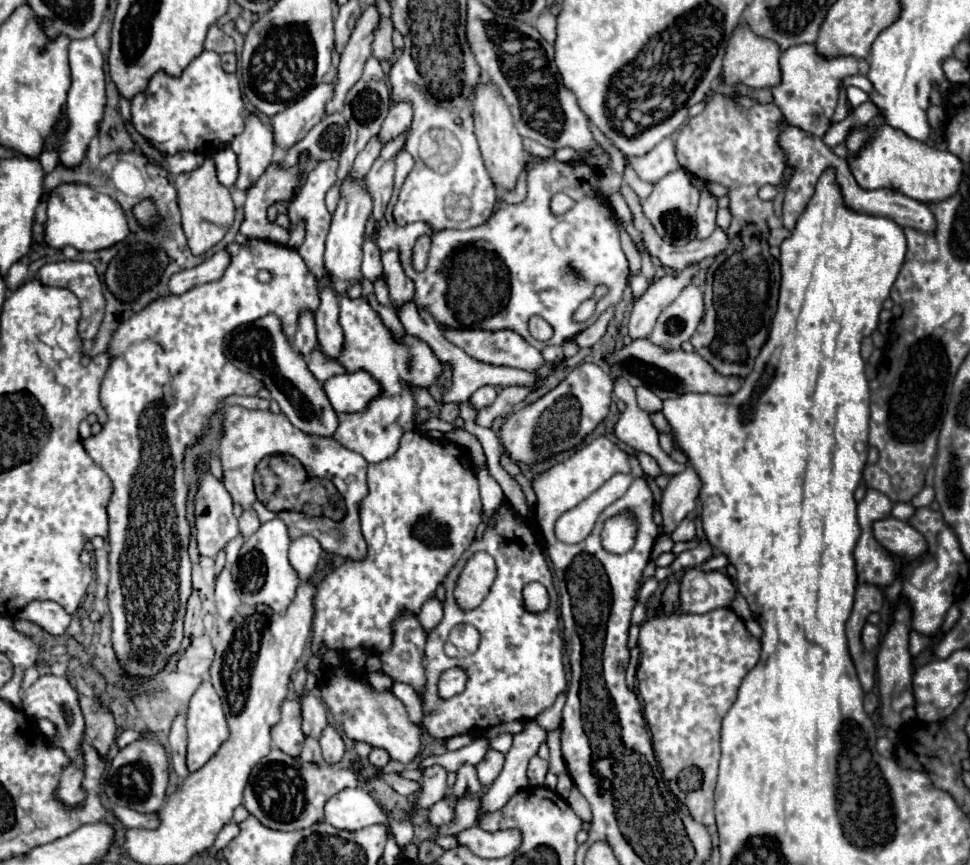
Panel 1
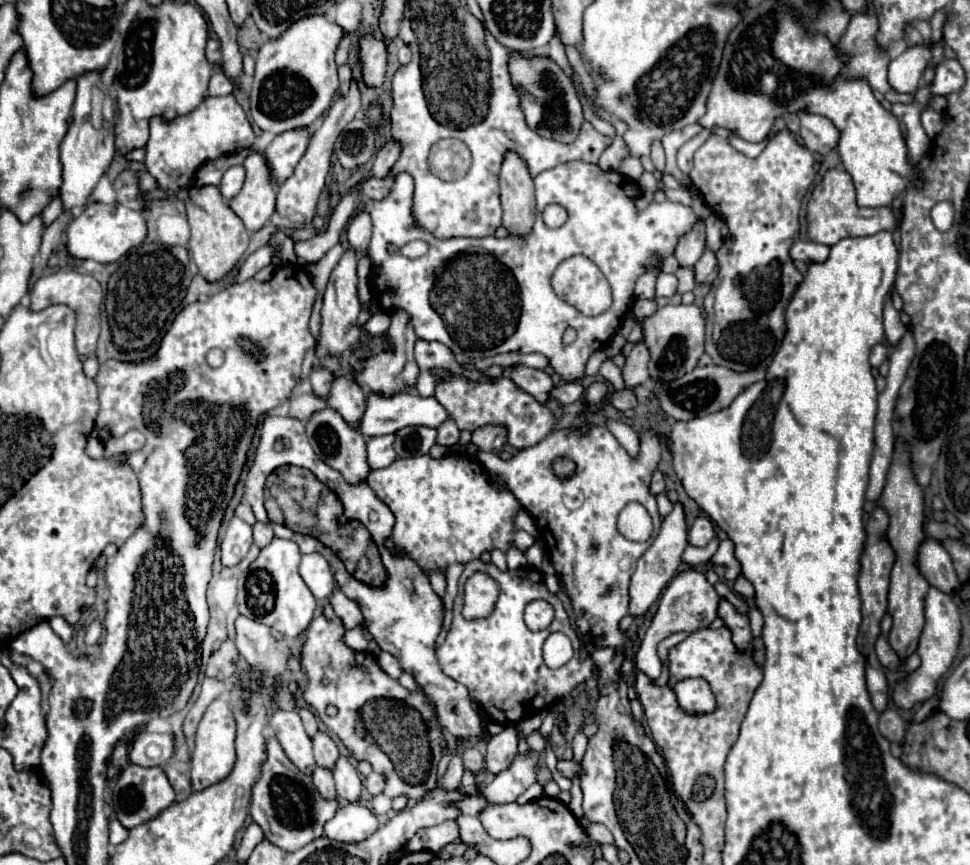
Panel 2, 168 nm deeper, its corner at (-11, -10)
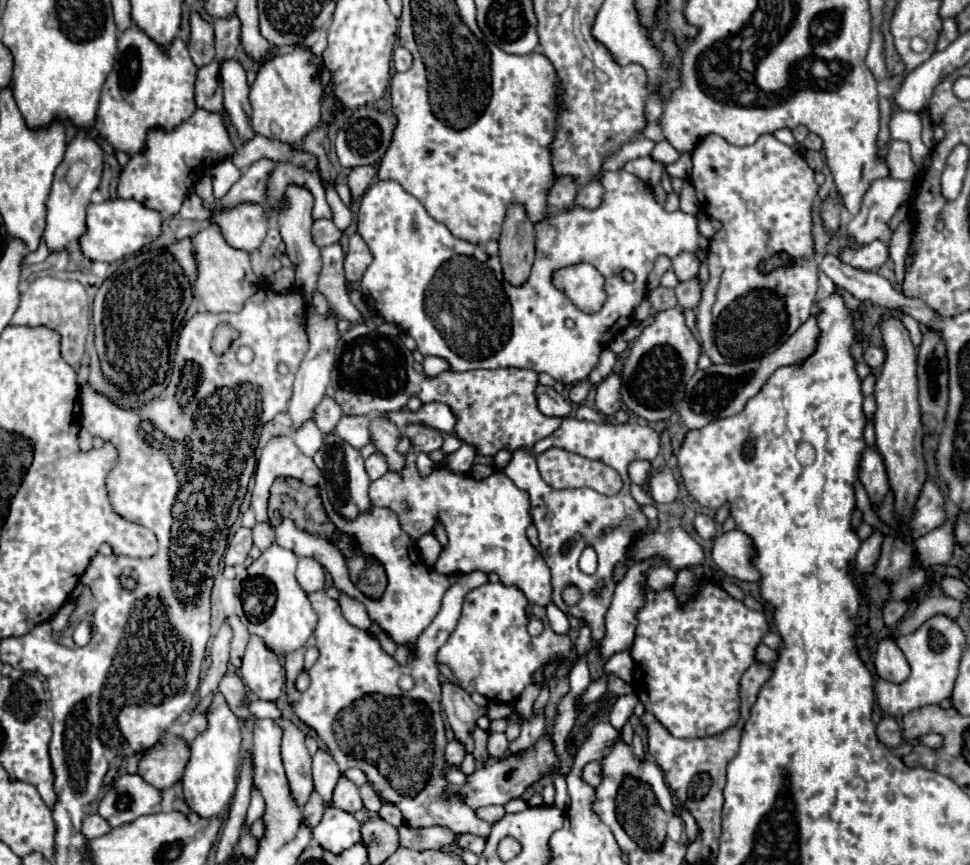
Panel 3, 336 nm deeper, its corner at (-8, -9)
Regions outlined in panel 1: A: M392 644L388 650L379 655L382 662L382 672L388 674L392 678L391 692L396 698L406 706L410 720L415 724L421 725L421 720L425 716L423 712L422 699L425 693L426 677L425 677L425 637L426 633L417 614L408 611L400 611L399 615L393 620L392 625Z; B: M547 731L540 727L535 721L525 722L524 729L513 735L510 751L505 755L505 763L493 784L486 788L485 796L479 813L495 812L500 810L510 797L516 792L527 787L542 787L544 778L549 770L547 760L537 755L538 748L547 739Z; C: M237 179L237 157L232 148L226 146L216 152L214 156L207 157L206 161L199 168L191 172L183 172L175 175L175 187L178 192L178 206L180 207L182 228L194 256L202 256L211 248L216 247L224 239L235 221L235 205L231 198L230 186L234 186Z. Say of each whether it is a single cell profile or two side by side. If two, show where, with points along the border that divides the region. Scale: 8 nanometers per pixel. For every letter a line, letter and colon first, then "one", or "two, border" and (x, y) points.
A: two, border (393, 681), (399, 680), (407, 683), (421, 699)
B: two, border (536, 755), (529, 761), (526, 770), (529, 786)
C: two, border (211, 157), (215, 167), (216, 178), (227, 188)

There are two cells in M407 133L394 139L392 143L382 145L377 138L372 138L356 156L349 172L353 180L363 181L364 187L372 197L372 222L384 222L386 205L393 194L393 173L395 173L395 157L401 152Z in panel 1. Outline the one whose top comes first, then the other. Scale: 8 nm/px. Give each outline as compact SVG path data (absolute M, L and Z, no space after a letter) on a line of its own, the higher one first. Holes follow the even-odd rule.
M406 132L399 139L394 139L392 143L383 145L378 158L363 180L364 187L372 197L372 222L375 220L379 220L380 223L384 222L385 208L393 194L395 157L398 152L401 152L401 145L404 145L405 137L407 137Z
M372 138L368 144L356 156L352 169L349 172L353 180L363 181L370 167L374 164L376 158L382 151L383 145L377 138Z

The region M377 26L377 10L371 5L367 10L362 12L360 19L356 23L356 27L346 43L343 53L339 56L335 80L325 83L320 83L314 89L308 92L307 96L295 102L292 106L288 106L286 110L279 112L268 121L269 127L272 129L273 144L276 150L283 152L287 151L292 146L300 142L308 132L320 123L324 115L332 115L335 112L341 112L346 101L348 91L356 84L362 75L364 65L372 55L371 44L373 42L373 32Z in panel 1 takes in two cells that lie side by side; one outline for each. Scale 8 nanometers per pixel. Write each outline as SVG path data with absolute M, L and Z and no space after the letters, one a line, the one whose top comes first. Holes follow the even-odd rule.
M371 5L362 12L343 53L339 56L340 62L333 80L333 94L325 101L325 115L342 111L348 91L358 81L366 61L372 55L371 44L376 26L377 10Z
M333 82L320 83L307 96L268 121L276 150L287 151L300 142L325 115L325 101L333 94Z

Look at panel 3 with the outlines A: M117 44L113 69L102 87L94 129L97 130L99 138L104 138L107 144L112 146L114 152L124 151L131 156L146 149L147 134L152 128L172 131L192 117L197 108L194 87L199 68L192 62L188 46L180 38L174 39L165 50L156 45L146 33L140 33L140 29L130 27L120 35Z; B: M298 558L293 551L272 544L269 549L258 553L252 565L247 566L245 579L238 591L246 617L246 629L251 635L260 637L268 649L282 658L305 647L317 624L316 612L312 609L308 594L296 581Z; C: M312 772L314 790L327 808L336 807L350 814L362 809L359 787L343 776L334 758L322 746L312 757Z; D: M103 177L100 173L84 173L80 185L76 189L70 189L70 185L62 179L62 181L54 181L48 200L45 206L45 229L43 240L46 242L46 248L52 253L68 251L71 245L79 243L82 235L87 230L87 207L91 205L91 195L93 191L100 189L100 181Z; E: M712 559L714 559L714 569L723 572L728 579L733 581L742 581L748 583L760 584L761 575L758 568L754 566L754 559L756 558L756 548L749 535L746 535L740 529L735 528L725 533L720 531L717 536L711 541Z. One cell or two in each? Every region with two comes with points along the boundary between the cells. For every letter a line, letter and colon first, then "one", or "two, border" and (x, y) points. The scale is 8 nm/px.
A: one
B: one
C: two, border (343, 776), (333, 788), (331, 806)
D: one
E: one

